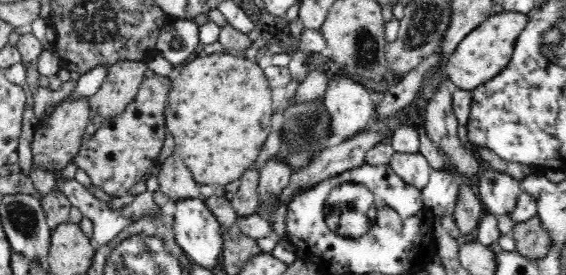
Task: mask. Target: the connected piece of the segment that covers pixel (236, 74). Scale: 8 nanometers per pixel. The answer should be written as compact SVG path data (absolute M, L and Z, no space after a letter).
M228 52L196 55L179 71L168 93L167 113L164 114L165 125L174 137L175 153L183 160L195 181L199 184L227 185L239 180L257 159L259 149L263 147L267 135L271 133L271 100L269 81L257 61L244 57L243 54L232 55Z

